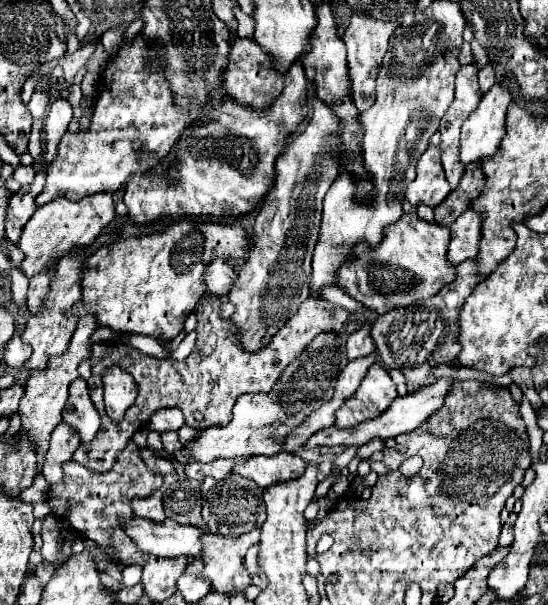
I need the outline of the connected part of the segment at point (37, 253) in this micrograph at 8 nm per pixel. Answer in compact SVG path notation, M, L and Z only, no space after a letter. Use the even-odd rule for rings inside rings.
M94 194L86 196L78 202L70 202L65 196L44 204L34 212L34 216L26 222L22 236L18 240L18 248L24 252L24 260L18 266L26 278L32 278L40 272L50 272L56 268L60 256L64 254L64 246L90 246L94 238L102 232L106 224L114 218L114 202L110 194Z

